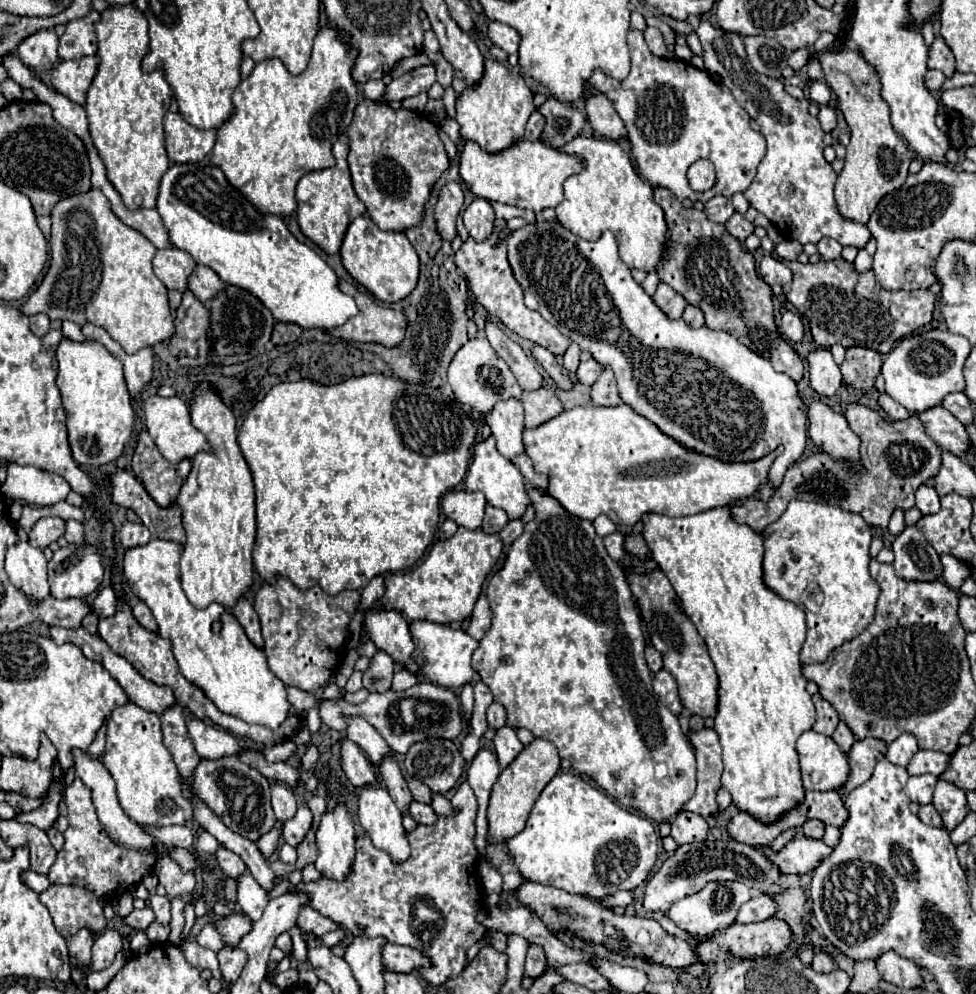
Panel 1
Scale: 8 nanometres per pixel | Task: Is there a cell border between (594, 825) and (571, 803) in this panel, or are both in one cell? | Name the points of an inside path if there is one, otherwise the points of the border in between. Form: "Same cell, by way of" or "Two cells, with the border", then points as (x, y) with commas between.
Same cell, by way of (582, 816)

